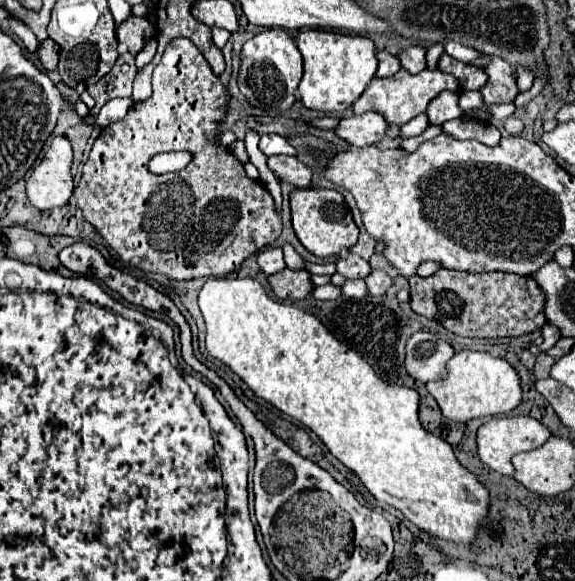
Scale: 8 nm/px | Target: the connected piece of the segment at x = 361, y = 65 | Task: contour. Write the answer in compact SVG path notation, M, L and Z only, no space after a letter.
M305 29L297 35L305 71L299 83L299 99L317 111L345 111L369 85L377 71L377 49L369 37L345 35L325 29Z

